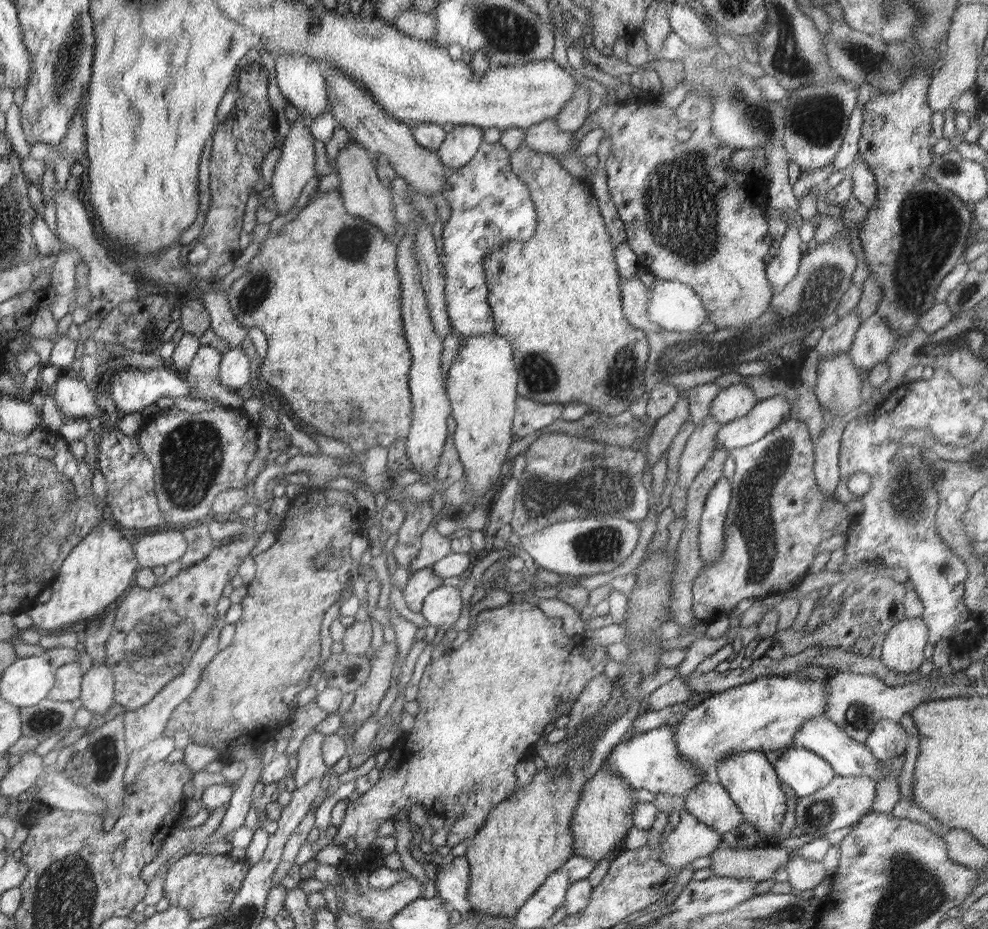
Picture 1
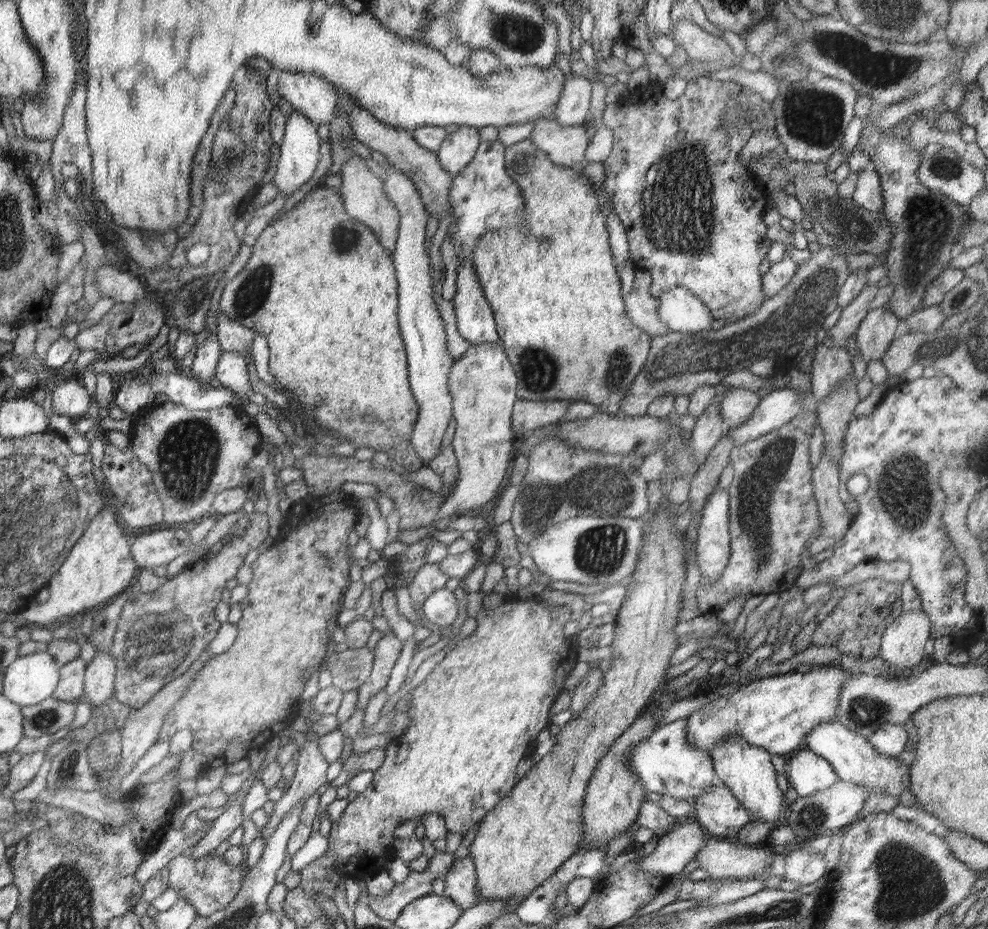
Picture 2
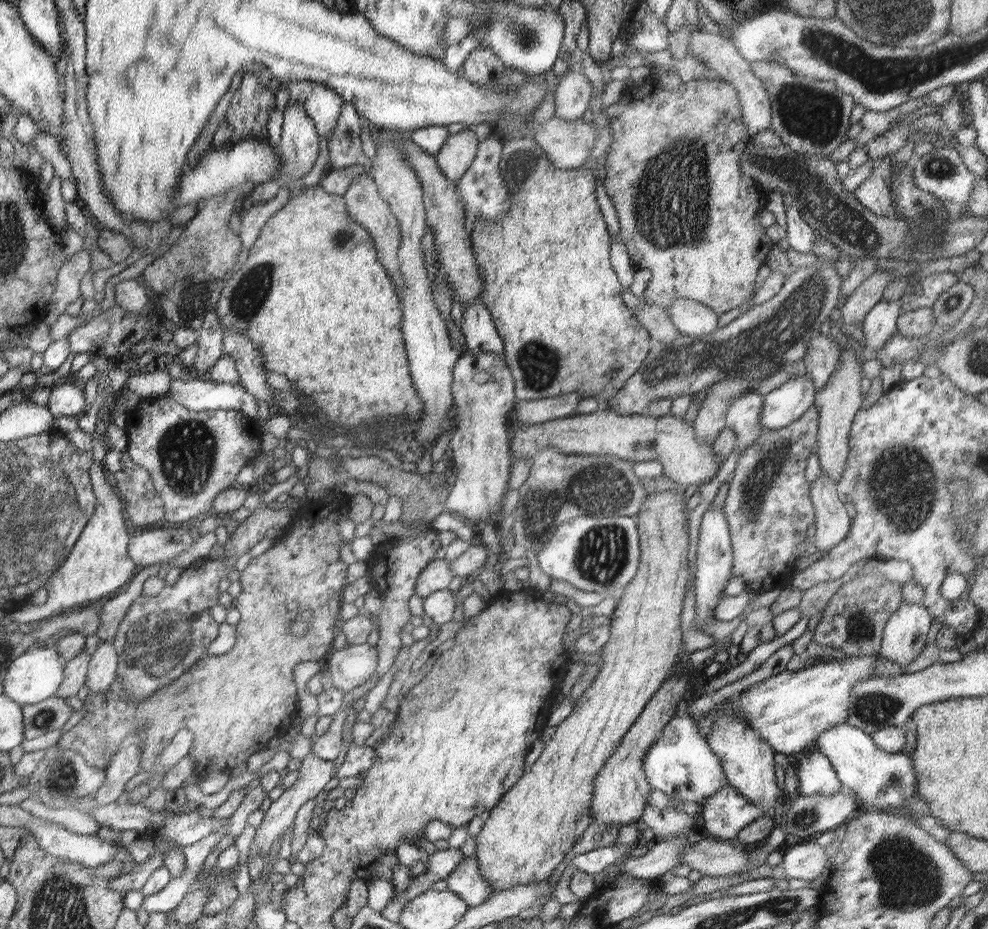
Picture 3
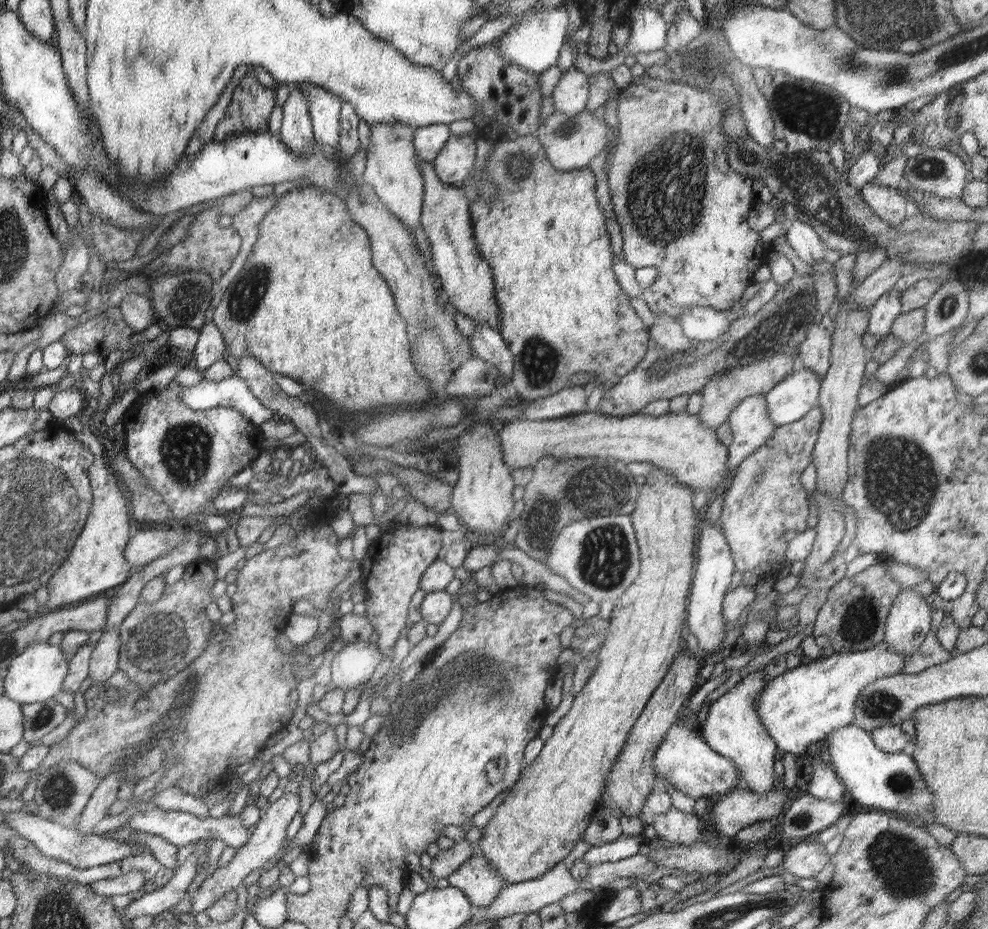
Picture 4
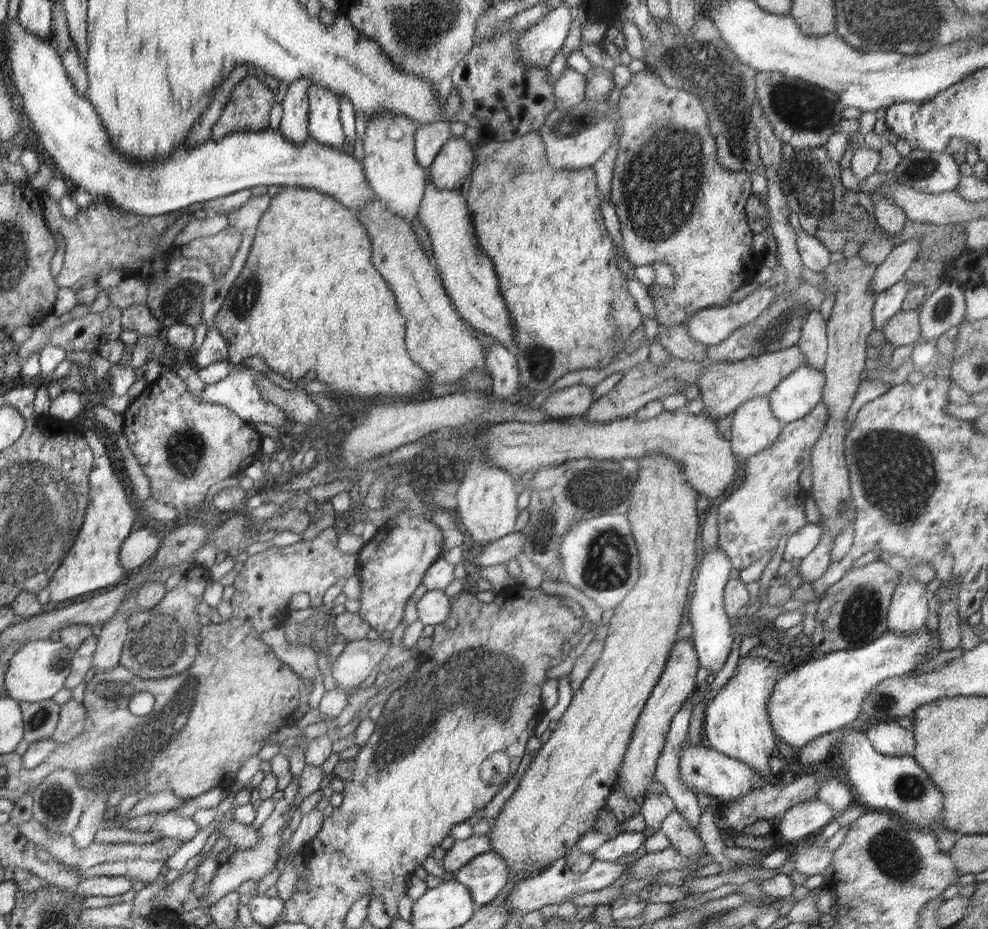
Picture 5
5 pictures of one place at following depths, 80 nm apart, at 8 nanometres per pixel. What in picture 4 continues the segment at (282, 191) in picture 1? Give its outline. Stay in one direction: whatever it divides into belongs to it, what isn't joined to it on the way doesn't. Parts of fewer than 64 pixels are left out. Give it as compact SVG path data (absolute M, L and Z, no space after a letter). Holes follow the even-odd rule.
M292 86L283 110L279 138L288 150L305 155L320 146L314 139L313 124L309 115L309 106L302 87Z

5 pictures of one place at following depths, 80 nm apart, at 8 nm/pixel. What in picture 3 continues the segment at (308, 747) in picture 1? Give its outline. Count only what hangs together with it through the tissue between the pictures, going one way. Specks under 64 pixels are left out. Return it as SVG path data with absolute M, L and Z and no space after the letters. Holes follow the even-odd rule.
M314 750L308 754L308 757L301 762L302 767L298 770L300 774L296 782L287 788L277 800L272 801L270 807L265 812L263 821L256 828L256 833L249 847L248 864L257 854L260 856L266 855L275 845L275 842L283 836L287 828L293 826L294 819L300 807L307 800L313 799L332 780L334 761L328 761L326 758L322 758Z

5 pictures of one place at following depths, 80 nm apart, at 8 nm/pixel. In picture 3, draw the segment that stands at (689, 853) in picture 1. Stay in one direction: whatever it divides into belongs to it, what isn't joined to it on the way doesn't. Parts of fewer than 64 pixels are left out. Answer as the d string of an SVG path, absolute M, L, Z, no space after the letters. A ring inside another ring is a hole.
M686 835L664 842L653 842L646 854L636 858L626 857L620 865L619 872L630 874L637 879L654 880L678 866L681 862L681 850L690 845Z

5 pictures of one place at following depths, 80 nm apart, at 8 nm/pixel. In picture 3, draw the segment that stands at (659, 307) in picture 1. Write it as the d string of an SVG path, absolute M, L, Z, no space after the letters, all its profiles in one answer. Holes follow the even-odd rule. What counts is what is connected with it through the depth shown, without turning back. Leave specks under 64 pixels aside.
M677 298L668 306L667 313L679 332L688 337L706 336L719 328L719 314L690 298Z

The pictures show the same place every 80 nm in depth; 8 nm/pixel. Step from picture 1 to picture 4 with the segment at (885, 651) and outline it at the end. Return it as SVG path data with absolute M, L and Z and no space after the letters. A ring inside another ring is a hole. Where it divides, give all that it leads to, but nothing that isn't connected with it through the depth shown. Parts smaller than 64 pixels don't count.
M914 587L903 588L889 610L884 642L908 658L931 630L932 608Z

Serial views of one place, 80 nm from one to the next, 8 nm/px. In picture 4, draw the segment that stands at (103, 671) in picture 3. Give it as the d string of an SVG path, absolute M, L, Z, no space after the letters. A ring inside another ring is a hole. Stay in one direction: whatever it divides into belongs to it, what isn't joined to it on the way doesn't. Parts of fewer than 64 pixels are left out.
M119 630L104 631L93 648L89 662L89 676L94 683L103 683L119 669Z

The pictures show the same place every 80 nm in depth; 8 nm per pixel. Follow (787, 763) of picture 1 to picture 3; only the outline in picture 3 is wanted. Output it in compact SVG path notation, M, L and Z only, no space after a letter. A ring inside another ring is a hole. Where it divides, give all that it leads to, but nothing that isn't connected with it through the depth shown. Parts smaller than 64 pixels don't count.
M811 749L803 758L792 762L799 780L800 794L832 796L843 788L828 757L820 751Z

